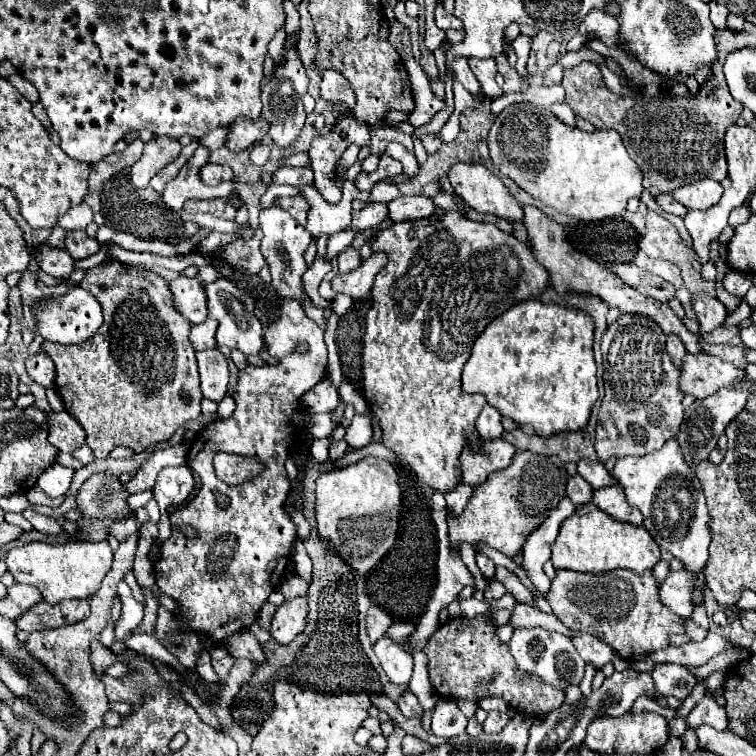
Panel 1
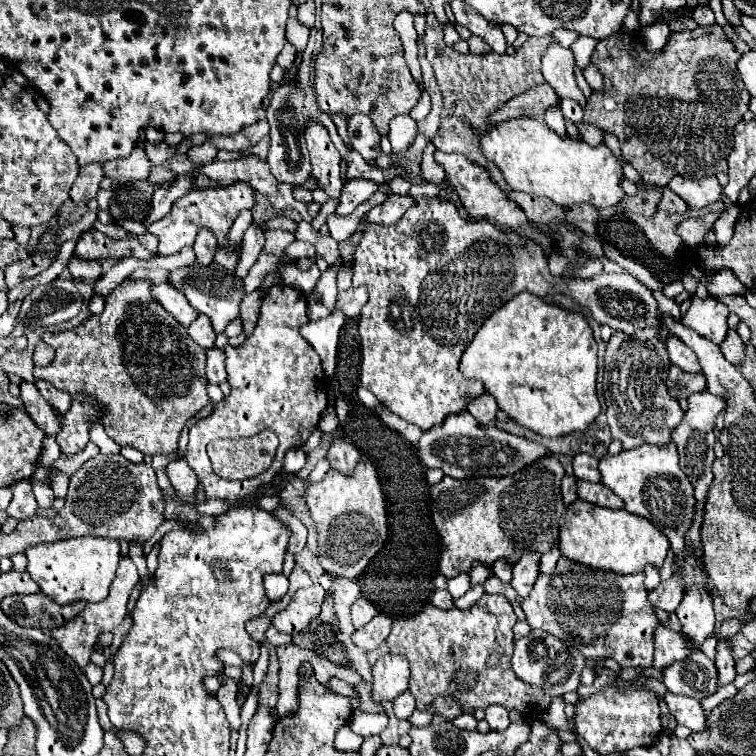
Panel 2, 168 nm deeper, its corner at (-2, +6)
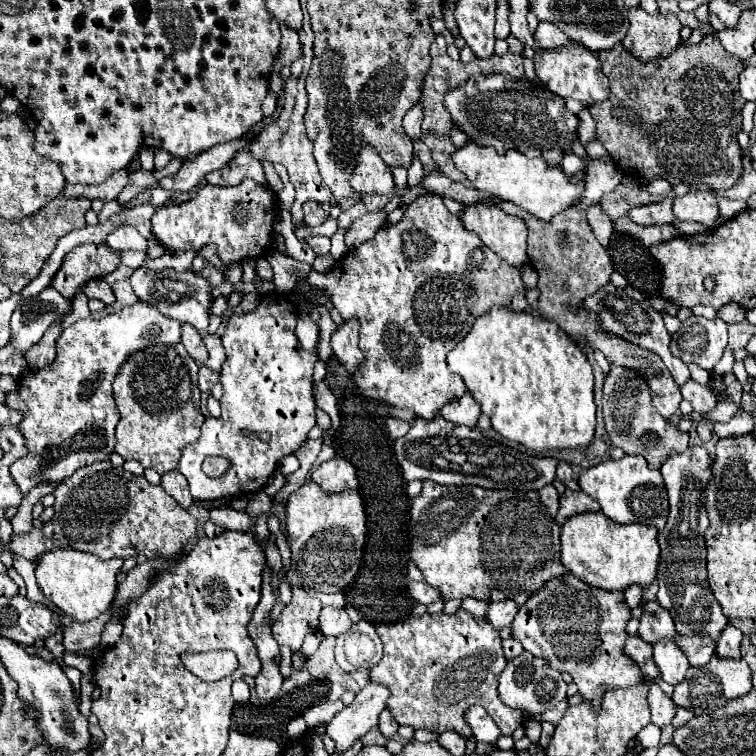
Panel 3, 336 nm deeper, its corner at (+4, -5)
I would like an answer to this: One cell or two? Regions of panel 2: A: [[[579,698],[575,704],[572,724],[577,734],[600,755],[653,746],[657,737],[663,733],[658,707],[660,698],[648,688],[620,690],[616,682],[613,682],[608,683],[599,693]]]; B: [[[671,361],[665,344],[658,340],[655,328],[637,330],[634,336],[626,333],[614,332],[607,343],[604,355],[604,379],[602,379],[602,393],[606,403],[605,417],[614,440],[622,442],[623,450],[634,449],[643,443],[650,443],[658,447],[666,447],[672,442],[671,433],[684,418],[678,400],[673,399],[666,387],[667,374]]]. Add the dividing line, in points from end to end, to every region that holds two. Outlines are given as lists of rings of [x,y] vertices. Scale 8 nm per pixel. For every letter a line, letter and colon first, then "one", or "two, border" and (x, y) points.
A: one
B: one

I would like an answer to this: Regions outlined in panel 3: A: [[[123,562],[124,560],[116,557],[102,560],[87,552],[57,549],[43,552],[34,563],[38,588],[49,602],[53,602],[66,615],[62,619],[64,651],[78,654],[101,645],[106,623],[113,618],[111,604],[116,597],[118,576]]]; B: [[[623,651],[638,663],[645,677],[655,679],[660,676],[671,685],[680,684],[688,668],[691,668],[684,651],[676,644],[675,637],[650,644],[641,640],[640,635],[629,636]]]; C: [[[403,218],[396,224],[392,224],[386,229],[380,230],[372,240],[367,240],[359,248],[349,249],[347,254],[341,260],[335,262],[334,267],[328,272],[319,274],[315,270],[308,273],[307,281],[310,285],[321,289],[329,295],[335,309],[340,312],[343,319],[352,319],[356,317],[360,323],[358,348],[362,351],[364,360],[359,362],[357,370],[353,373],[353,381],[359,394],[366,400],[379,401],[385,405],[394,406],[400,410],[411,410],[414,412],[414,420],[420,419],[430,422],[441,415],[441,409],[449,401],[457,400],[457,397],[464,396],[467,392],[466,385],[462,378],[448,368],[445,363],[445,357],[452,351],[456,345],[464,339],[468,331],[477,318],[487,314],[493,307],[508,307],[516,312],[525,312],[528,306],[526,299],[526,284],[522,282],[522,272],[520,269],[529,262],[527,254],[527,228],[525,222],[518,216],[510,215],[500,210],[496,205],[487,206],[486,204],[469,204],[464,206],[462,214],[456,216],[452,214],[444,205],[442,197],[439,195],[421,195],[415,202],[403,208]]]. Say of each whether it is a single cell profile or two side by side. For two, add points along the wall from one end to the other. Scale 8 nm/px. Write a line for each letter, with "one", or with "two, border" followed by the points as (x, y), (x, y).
A: two, border (110, 607), (108, 606), (96, 617), (85, 621), (66, 618)
B: two, border (653, 644), (652, 661), (659, 675)
C: two, border (460, 217), (462, 225), (469, 231), (474, 232), (501, 259), (520, 268)

